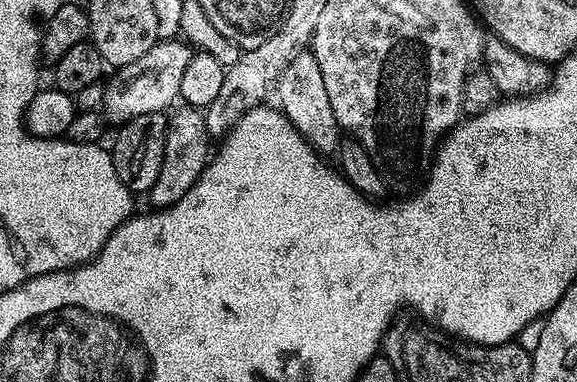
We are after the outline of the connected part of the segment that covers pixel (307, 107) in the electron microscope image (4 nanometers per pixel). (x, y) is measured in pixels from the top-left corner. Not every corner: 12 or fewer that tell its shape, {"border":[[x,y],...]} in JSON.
{"border":[[300,51],[273,91],[279,110],[320,155],[341,128],[321,69]]}

